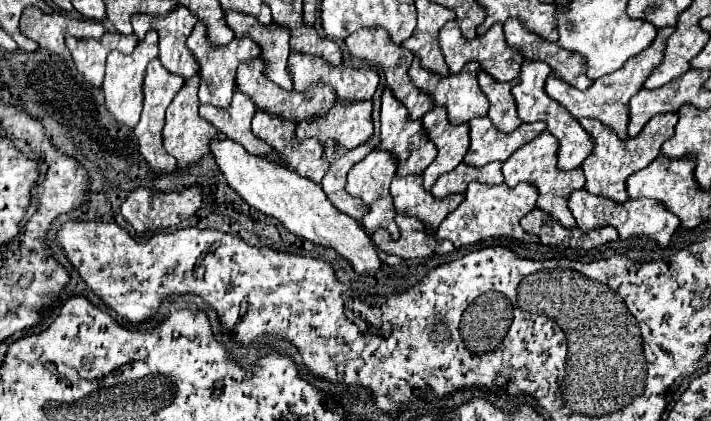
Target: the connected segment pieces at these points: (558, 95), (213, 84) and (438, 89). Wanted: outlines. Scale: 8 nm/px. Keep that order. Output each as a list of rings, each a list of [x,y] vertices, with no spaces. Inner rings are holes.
[[[662,28],[658,30],[658,36],[654,38],[654,42],[646,48],[646,52],[634,56],[634,60],[628,60],[618,72],[612,72],[610,76],[598,78],[586,92],[580,92],[576,88],[572,88],[570,84],[566,84],[564,80],[558,80],[556,76],[548,76],[546,80],[546,94],[556,100],[558,104],[562,104],[576,120],[580,118],[594,118],[600,120],[602,124],[606,124],[612,132],[616,132],[618,138],[626,136],[626,124],[628,124],[628,102],[630,98],[642,88],[642,82],[646,80],[646,76],[662,62],[662,52],[666,46],[666,38],[674,32],[674,28]]]
[[[198,22],[186,42],[188,50],[192,52],[192,56],[196,58],[198,66],[200,66],[200,92],[198,92],[198,98],[200,98],[200,104],[212,104],[216,108],[226,108],[232,100],[232,94],[234,94],[234,78],[236,78],[236,70],[242,62],[246,60],[254,60],[254,56],[260,56],[260,46],[254,44],[250,38],[242,38],[242,40],[232,40],[230,44],[226,46],[218,46],[218,48],[212,48],[206,40],[206,28],[202,22]]]
[[[414,60],[408,74],[410,74],[412,84],[414,84],[420,92],[424,92],[426,96],[430,96],[436,106],[442,106],[442,108],[446,110],[450,124],[458,126],[458,124],[470,122],[472,118],[478,118],[478,116],[486,116],[486,114],[488,114],[488,98],[482,94],[480,86],[478,86],[476,72],[478,72],[478,64],[476,64],[476,62],[468,62],[468,64],[462,68],[460,74],[440,78],[440,76],[436,76],[436,74],[430,74],[428,70],[424,70],[424,68],[420,66],[420,62]]]

